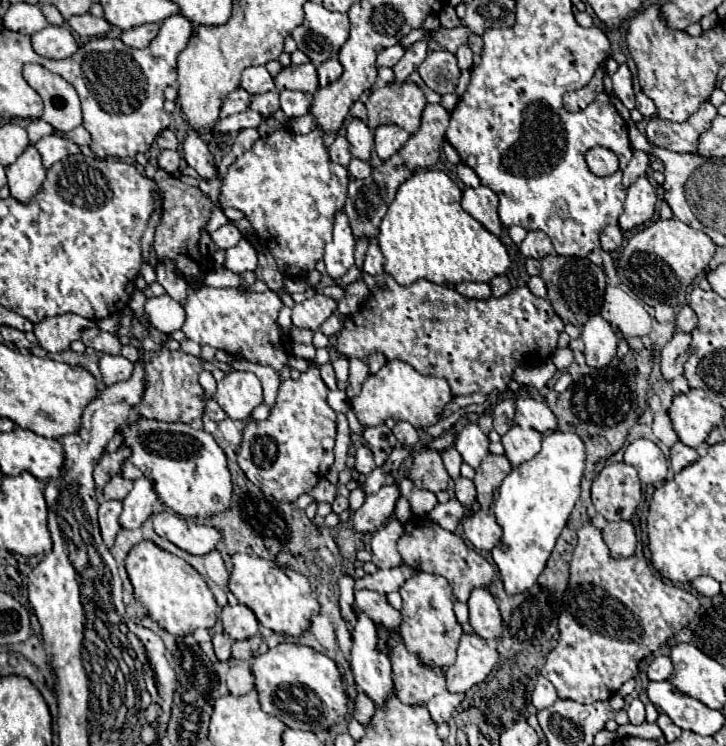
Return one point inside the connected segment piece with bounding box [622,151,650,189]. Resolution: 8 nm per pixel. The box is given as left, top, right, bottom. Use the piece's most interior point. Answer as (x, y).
(638, 166)

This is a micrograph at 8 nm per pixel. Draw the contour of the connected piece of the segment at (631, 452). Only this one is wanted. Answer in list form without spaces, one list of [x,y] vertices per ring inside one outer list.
[[[636,439],[624,453],[624,463],[636,467],[642,483],[660,483],[668,475],[668,461],[660,447],[650,439]]]

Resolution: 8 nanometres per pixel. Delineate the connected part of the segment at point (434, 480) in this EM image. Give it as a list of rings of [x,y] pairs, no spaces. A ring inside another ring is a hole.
[[[424,447],[412,463],[412,469],[408,471],[408,479],[418,487],[432,493],[438,493],[448,487],[450,475],[444,469],[440,451],[432,447]]]

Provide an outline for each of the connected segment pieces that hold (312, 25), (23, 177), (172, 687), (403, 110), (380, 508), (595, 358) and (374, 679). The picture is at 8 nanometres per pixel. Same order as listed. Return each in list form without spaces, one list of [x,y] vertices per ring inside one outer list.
[[[304,3],[304,23],[292,31],[298,49],[306,53],[314,65],[336,59],[340,47],[348,41],[348,15],[330,11],[320,3]]]
[[[30,145],[12,165],[6,167],[10,195],[22,203],[28,203],[32,195],[42,187],[46,169],[42,165],[42,155],[34,145]]]
[[[126,623],[126,625],[130,627],[130,631],[134,631],[138,635],[138,639],[146,647],[146,655],[148,655],[148,660],[155,673],[156,686],[161,698],[160,708],[162,712],[159,712],[158,720],[161,720],[161,727],[167,727],[177,687],[175,671],[172,671],[172,667],[168,665],[168,661],[164,657],[162,639],[158,639],[156,633],[148,631],[146,627],[142,627],[138,623]]]
[[[406,81],[406,83],[388,83],[370,93],[366,101],[368,109],[368,127],[376,129],[386,123],[394,123],[408,133],[416,133],[420,127],[420,115],[426,107],[424,91]]]
[[[396,485],[382,487],[378,493],[368,495],[366,503],[352,515],[352,525],[360,533],[376,533],[394,513],[400,491]]]
[[[600,315],[590,317],[582,327],[582,341],[588,367],[608,367],[616,357],[616,333]]]
[[[356,609],[356,623],[352,629],[350,667],[354,681],[374,703],[384,703],[392,687],[390,659],[378,649],[378,635],[374,621]]]

